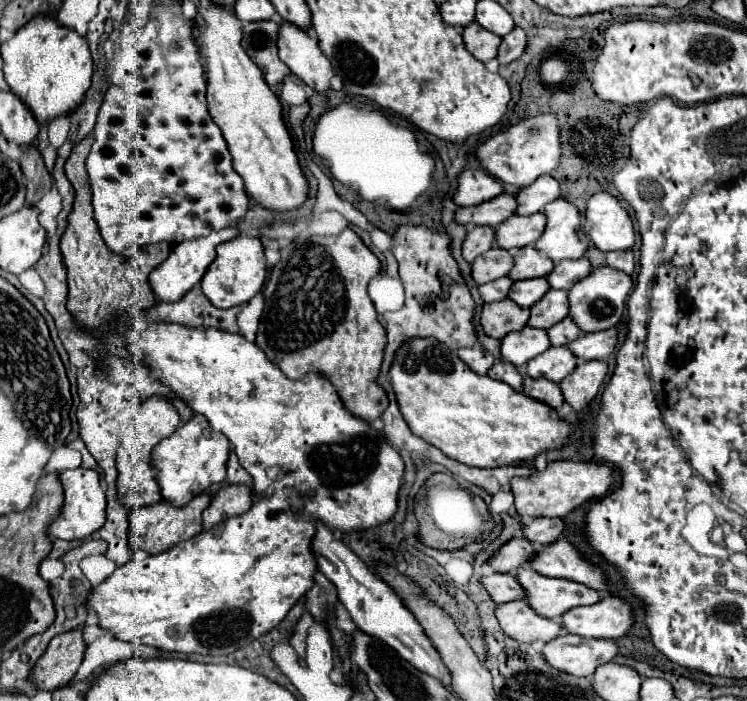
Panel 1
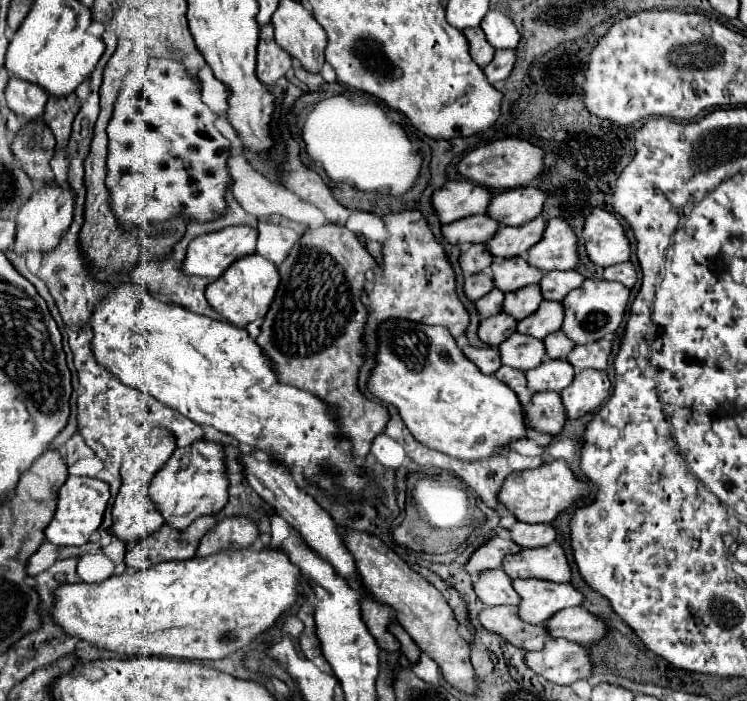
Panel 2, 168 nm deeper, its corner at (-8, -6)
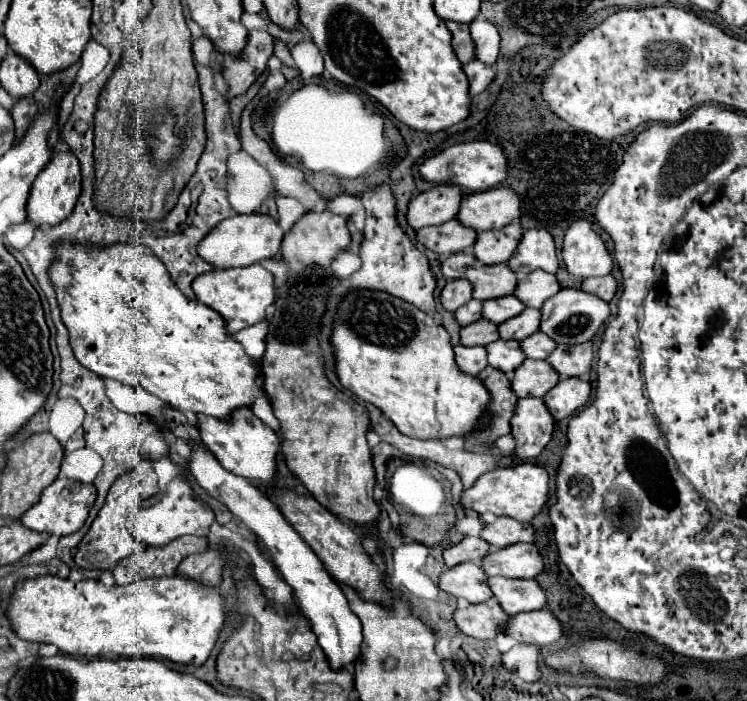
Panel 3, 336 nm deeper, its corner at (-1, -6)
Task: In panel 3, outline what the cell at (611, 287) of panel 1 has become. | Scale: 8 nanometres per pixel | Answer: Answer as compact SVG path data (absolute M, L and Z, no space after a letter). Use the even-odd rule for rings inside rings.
M562 288L558 294L554 294L550 300L544 302L544 306L540 308L540 330L544 334L548 334L554 342L562 342L562 344L578 344L578 342L588 342L598 328L606 322L606 318L610 316L610 306L608 302L584 294L582 290L574 290L574 288Z

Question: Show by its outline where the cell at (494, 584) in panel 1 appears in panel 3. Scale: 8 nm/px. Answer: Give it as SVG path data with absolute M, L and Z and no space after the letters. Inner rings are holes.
M464 562L460 566L452 566L444 570L440 574L438 586L456 598L468 600L470 604L486 602L486 598L492 596L486 584L484 570L474 562Z

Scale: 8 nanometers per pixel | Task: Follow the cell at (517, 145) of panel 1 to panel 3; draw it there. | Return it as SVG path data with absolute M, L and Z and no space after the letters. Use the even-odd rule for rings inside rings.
M462 142L448 146L432 156L428 156L418 172L422 180L432 182L432 184L450 184L450 186L460 186L470 192L480 192L498 186L504 180L504 170L508 170L508 164L504 162L504 154L498 146L492 146L490 142Z

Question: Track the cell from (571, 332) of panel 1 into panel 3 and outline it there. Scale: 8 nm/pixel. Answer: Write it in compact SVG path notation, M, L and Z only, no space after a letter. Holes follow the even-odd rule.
M534 332L532 336L528 336L520 342L520 348L526 358L542 358L544 360L556 348L556 342L552 342L552 338L548 338L544 332Z

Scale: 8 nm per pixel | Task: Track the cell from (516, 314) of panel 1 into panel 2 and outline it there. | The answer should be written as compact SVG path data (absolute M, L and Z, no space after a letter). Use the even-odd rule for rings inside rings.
M499 312L491 318L485 318L481 320L479 326L479 338L489 346L499 346L515 332L517 332L517 320L507 312Z

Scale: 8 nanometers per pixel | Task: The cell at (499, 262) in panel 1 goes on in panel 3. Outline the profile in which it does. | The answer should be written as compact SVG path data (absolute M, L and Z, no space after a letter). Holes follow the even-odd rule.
M464 278L456 280L456 282L448 282L440 294L440 304L444 306L444 310L454 312L460 306L464 306L468 300L472 298L472 284Z

